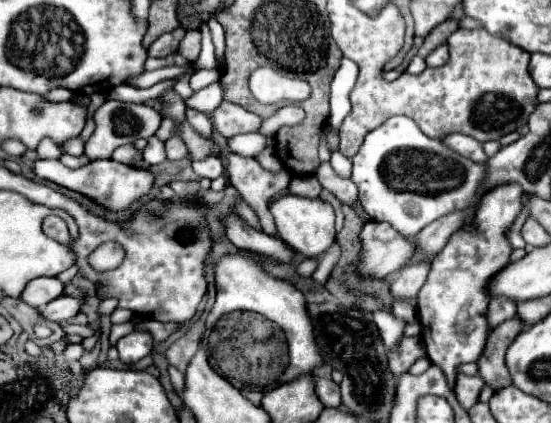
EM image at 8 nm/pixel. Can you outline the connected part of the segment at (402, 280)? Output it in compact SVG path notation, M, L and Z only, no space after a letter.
M418 262L418 264L410 264L410 266L402 268L390 284L392 300L404 300L406 302L406 300L416 298L418 290L426 282L428 268L430 268L428 262Z

